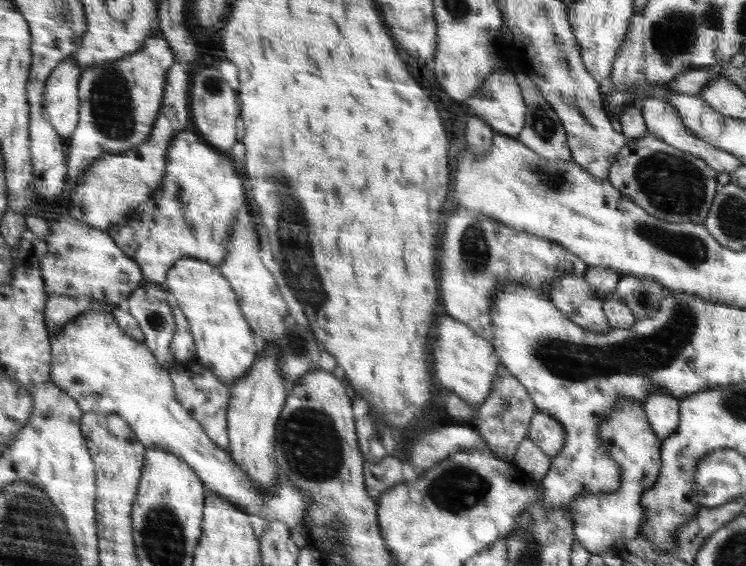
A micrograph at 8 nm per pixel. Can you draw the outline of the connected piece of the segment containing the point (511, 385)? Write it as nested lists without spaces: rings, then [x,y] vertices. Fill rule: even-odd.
[[[502,365],[501,374],[498,375],[497,382],[494,382],[494,390],[486,398],[482,406],[476,410],[474,428],[485,438],[489,445],[488,450],[506,463],[514,463],[517,446],[528,437],[529,426],[534,413],[538,412],[532,397],[524,389],[522,383]]]

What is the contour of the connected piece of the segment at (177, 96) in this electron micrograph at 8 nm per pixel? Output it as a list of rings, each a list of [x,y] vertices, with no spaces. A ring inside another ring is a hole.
[[[180,63],[174,64],[168,69],[165,79],[165,96],[161,112],[157,122],[154,123],[153,132],[150,138],[142,145],[134,147],[134,150],[120,154],[106,155],[98,162],[90,165],[90,170],[86,171],[86,178],[78,179],[76,191],[71,191],[71,215],[77,220],[85,221],[95,228],[110,232],[118,224],[126,224],[138,214],[138,205],[152,197],[152,191],[156,187],[162,186],[162,180],[166,174],[167,154],[172,139],[177,138],[178,132],[182,131],[182,126],[192,120],[191,112],[188,112],[188,86],[191,86],[190,76],[186,74],[188,68]]]

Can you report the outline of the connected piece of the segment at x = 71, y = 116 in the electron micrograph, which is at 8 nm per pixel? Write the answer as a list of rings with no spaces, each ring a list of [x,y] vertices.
[[[66,59],[54,71],[46,90],[46,113],[67,140],[73,138],[81,123],[81,83],[84,75],[76,59]]]

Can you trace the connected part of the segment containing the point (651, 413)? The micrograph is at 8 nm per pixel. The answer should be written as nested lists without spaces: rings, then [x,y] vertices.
[[[664,387],[650,391],[649,398],[644,401],[643,407],[648,414],[649,424],[661,442],[669,439],[679,428],[680,406],[680,400]]]

